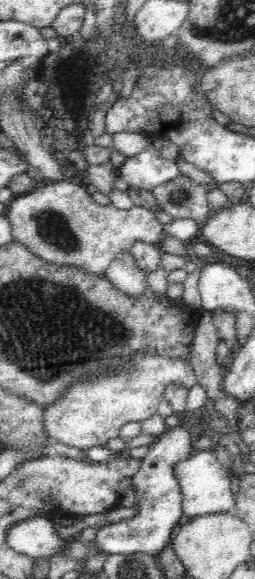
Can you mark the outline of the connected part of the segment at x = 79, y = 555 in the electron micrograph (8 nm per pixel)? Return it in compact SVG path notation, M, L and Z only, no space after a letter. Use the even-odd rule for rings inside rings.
M182 426L168 428L166 432L156 437L149 445L148 455L141 460L140 469L131 478L136 487L138 495L138 507L140 513L132 519L124 519L120 523L107 524L101 527L96 533L95 539L72 540L65 543L63 552L56 552L55 555L63 555L76 562L88 560L88 551L95 547L101 553L128 555L131 553L148 553L150 555L158 553L167 543L173 539L174 532L185 520L183 513L183 495L178 478L174 474L174 467L190 459L192 449L190 449L190 434Z

